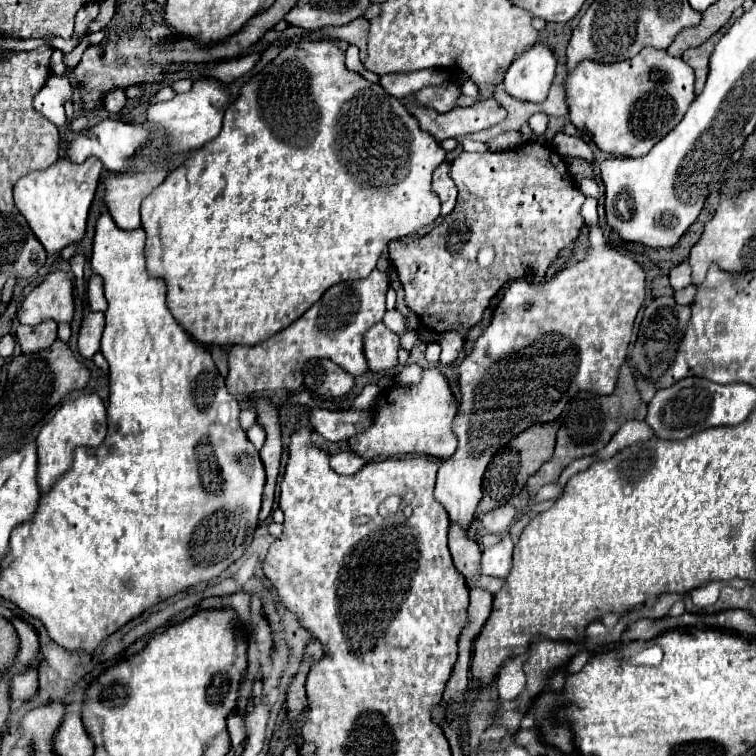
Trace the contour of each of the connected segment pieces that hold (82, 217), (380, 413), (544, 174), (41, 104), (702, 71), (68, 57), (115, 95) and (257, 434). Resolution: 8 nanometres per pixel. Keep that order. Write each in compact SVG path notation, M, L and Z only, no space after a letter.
M59 158L47 170L23 176L15 184L15 206L25 216L29 228L43 244L47 254L61 252L65 246L77 244L85 236L87 214L101 178L101 170L103 164L97 158L89 158L79 166L65 158Z
M423 370L423 380L415 386L383 390L373 410L373 426L349 440L351 450L365 460L395 454L427 454L441 460L453 456L457 448L457 438L451 430L451 422L459 410L459 404L453 398L449 382L441 370Z
M539 142L521 144L505 152L463 152L451 164L451 178L459 190L453 212L423 238L391 242L389 258L395 264L399 280L405 288L405 304L419 316L421 324L437 334L453 330L467 336L469 328L483 318L485 308L503 284L515 278L525 278L529 272L536 278L544 278L538 282L545 281L547 268L553 264L557 254L573 244L581 232L581 204L585 196L571 182L561 156L553 148L545 148Z
M53 74L47 78L43 88L33 98L33 108L39 114L43 114L45 118L49 118L61 130L61 134L65 134L63 130L67 130L63 100L69 100L71 94L73 94L73 86L71 86L69 78Z
M735 10L735 14L731 16L731 20L717 32L713 34L713 38L709 38L707 42L703 42L701 46L697 48L689 48L685 54L683 54L683 60L695 70L695 94L701 94L703 90L703 84L705 84L705 78L707 78L707 72L709 72L709 56L715 48L715 44L721 40L721 36L733 26L733 22L743 14L743 10Z
M83 38L79 44L69 53L64 54L63 61L67 67L76 66L82 58L83 53L89 46L89 38Z
M113 90L105 96L105 108L109 114L119 114L127 104L127 96L123 90Z
M255 422L255 424L247 430L247 438L253 442L253 446L255 446L257 450L261 450L261 446L263 446L263 442L265 442L265 430L263 430L263 426Z

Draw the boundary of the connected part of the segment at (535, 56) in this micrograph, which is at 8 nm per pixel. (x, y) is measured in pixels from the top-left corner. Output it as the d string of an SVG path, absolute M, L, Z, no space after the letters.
M537 42L511 62L503 86L517 100L543 102L555 78L555 66L557 56L547 44Z

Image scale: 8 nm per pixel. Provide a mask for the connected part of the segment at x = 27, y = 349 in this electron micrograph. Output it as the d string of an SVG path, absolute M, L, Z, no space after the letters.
M45 320L39 326L17 328L17 342L23 354L35 354L35 350L45 350L55 340L57 340L57 324L53 320Z

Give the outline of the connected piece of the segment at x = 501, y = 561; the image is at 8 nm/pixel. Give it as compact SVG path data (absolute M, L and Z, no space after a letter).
M505 536L499 544L483 550L481 574L505 578L511 572L511 558L513 558L513 542L509 536Z

